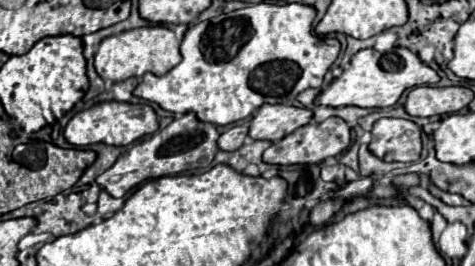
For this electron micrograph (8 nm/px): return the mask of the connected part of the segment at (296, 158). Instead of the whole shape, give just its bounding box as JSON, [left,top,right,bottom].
[263,117,351,165]

